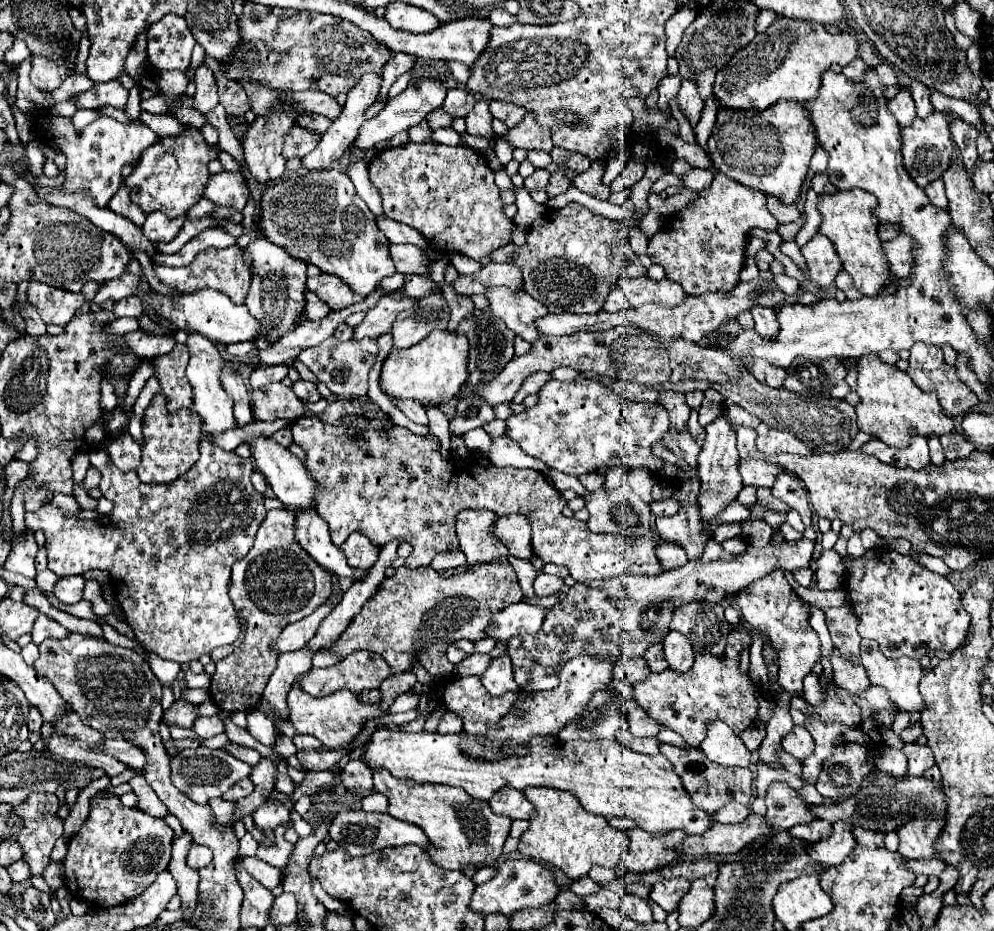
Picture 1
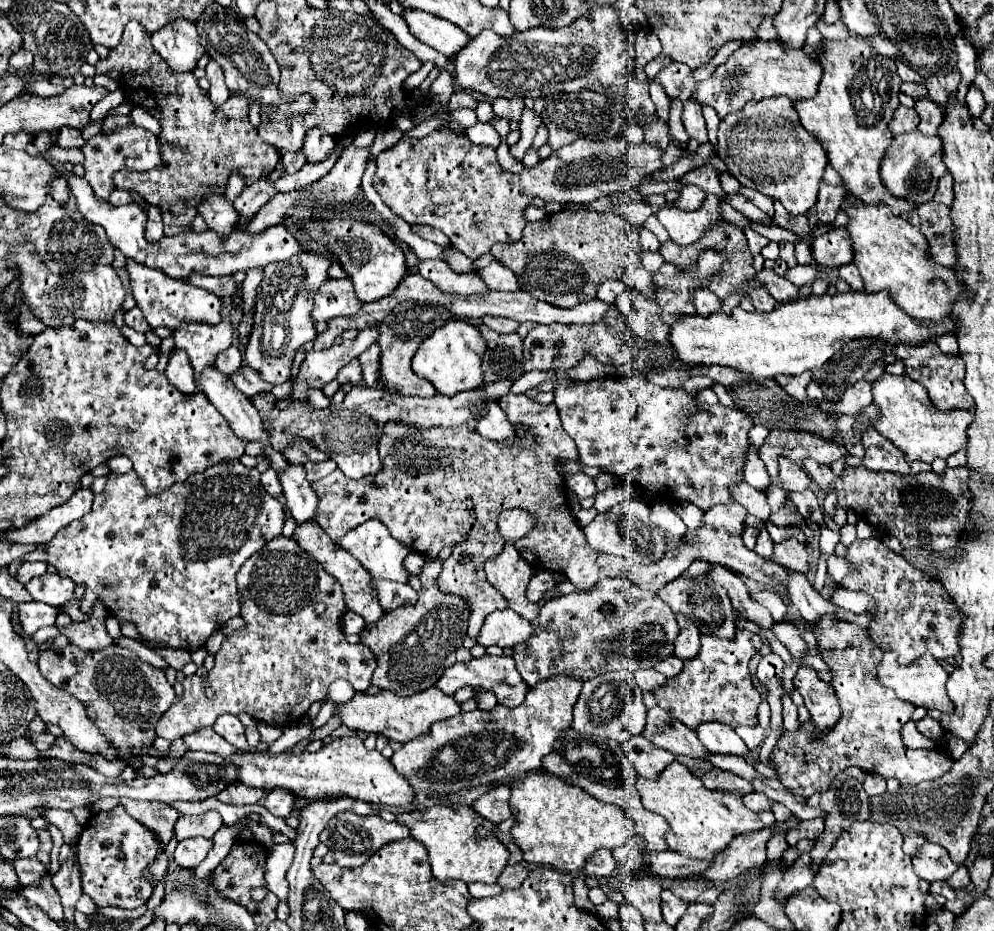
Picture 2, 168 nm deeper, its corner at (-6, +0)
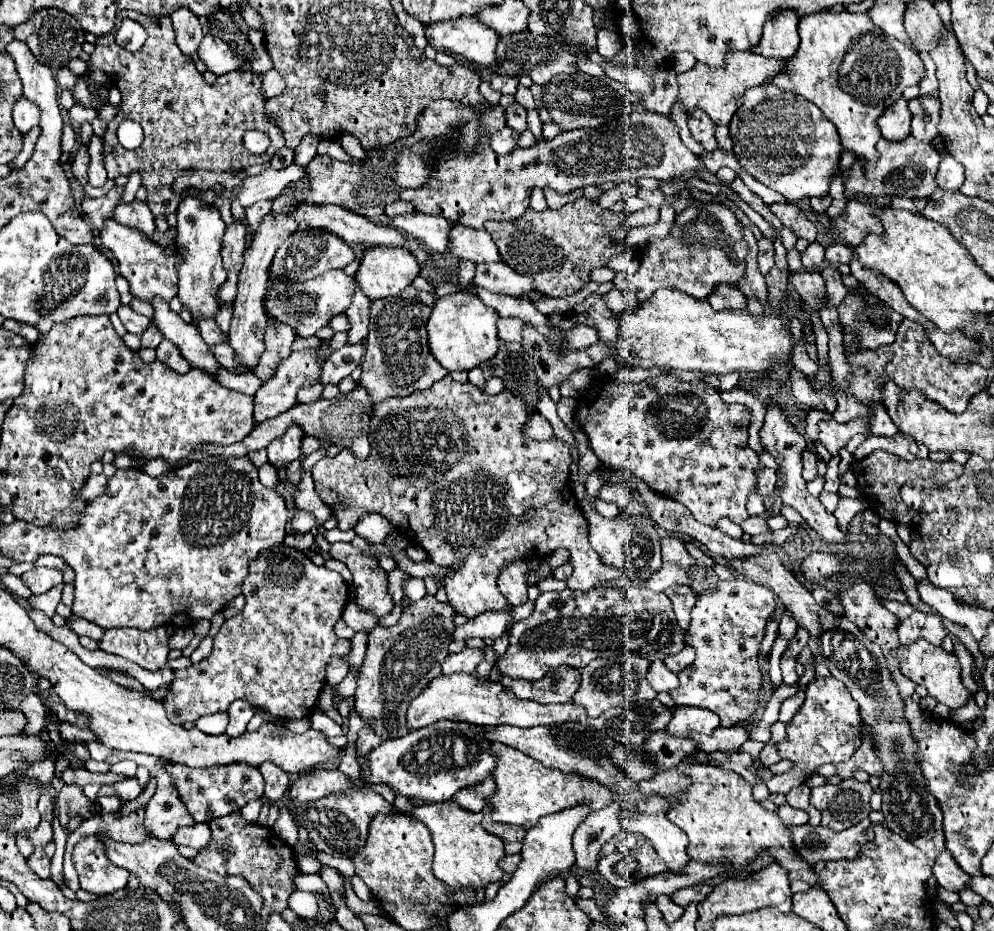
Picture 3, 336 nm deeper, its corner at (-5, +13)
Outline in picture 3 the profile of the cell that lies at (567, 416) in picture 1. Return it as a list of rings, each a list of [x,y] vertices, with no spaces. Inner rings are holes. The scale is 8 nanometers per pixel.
[[[661,374],[661,376],[647,378],[647,380],[635,382],[635,384],[621,384],[619,380],[609,378],[609,380],[605,380],[603,384],[591,388],[589,394],[587,394],[587,398],[585,398],[585,402],[579,404],[579,426],[581,426],[581,430],[587,434],[589,444],[591,444],[591,450],[595,452],[595,456],[599,458],[599,462],[603,462],[603,464],[609,466],[609,468],[627,470],[627,472],[635,474],[637,478],[641,478],[641,480],[643,480],[651,490],[655,490],[657,494],[669,496],[669,498],[685,504],[685,506],[691,510],[691,514],[695,516],[695,520],[707,524],[707,526],[715,526],[715,522],[717,522],[719,518],[723,518],[723,516],[727,516],[727,518],[733,520],[735,524],[741,524],[741,522],[745,522],[745,520],[749,518],[747,508],[745,508],[747,496],[749,496],[749,492],[755,490],[755,482],[757,482],[755,470],[763,466],[761,460],[759,460],[759,456],[757,456],[757,452],[751,450],[749,444],[747,444],[749,424],[751,424],[751,410],[749,410],[749,408],[745,408],[743,404],[725,404],[725,402],[719,398],[719,392],[717,392],[713,386],[703,384],[703,382],[701,382],[701,384],[689,384],[689,382],[683,382],[681,378],[677,378],[675,374]]]

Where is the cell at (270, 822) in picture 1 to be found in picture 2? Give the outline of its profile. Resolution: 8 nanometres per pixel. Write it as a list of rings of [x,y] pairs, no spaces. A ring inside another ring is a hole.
[[[272,789],[268,791],[266,795],[266,801],[264,801],[264,807],[276,815],[276,817],[290,817],[292,811],[294,811],[294,795],[286,789]]]

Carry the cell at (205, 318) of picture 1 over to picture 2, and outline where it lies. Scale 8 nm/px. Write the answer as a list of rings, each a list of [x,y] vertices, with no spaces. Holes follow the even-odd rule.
[[[126,259],[126,271],[130,275],[130,287],[136,305],[152,329],[168,327],[174,331],[182,321],[204,321],[210,325],[216,325],[216,321],[220,321],[220,297],[216,297],[214,293],[208,293],[206,289],[194,287],[180,279],[172,279],[166,273],[140,265],[132,259]]]

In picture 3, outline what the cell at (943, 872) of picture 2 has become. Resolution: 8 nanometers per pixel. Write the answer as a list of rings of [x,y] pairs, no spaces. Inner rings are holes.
[[[943,850],[933,864],[933,876],[937,878],[939,886],[943,886],[945,890],[951,892],[959,892],[963,888],[967,888],[969,876],[959,868],[959,864],[955,864],[955,860],[951,860],[951,852]]]

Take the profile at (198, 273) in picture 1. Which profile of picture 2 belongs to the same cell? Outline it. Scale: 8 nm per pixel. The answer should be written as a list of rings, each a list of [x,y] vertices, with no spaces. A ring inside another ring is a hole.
[[[196,273],[192,277],[188,277],[188,283],[192,285],[200,285],[202,289],[208,289],[210,293],[218,295],[218,297],[234,297],[236,295],[236,285],[232,277],[198,277]]]

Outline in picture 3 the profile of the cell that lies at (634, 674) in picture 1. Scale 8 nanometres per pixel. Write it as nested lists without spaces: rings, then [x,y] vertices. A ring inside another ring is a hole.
[[[663,660],[651,662],[651,668],[647,670],[647,680],[655,692],[669,692],[679,686],[677,676],[663,664]]]

